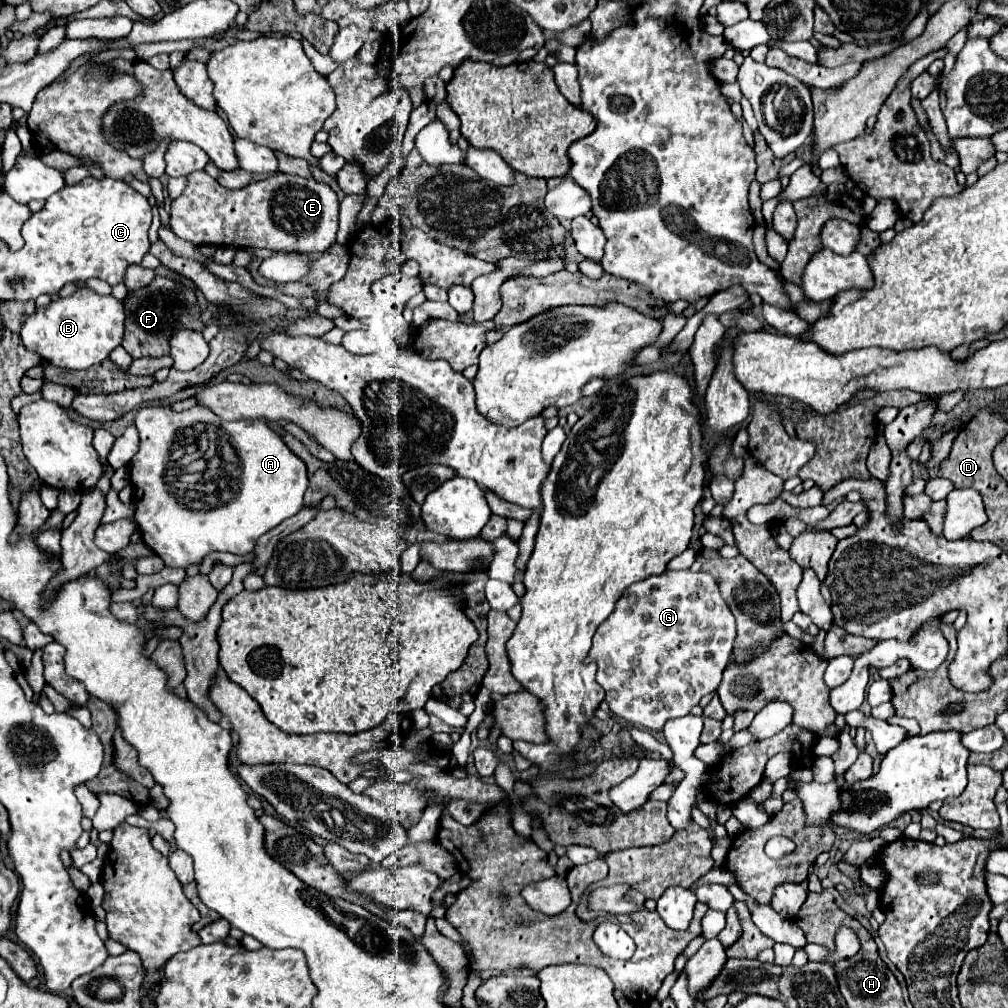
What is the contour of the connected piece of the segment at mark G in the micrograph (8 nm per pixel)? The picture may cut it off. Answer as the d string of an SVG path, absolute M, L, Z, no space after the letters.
M679 570L645 578L627 588L607 622L599 624L589 658L597 662L597 682L605 688L605 702L615 716L647 730L661 730L669 718L685 716L699 700L713 694L731 658L735 618L719 594L715 578L703 572Z

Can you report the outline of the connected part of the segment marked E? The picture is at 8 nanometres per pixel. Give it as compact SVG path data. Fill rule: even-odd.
M201 170L187 176L183 194L171 204L169 224L179 238L195 246L321 252L335 242L339 200L327 184L295 174L277 172L241 190L229 190Z

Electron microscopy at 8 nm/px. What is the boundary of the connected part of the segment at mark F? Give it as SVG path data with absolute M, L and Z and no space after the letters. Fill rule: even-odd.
M157 276L147 288L139 288L125 298L125 336L123 348L133 358L147 358L147 356L165 356L169 354L169 336L181 328L203 330L205 326L199 322L199 306L195 298L195 290L173 282L169 278Z

